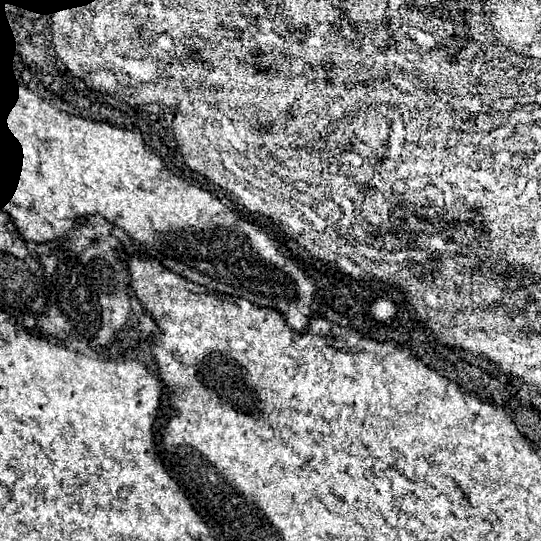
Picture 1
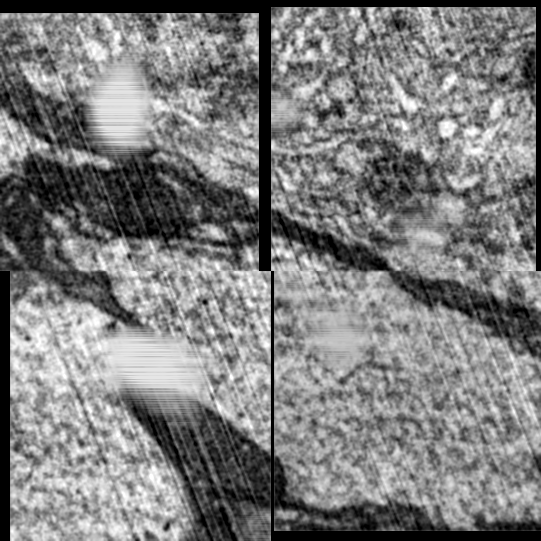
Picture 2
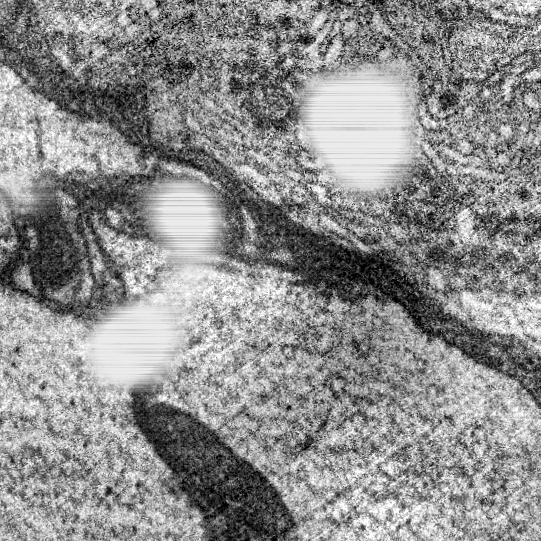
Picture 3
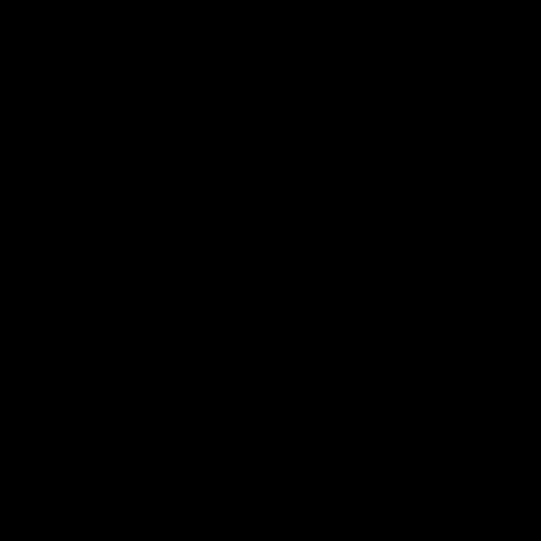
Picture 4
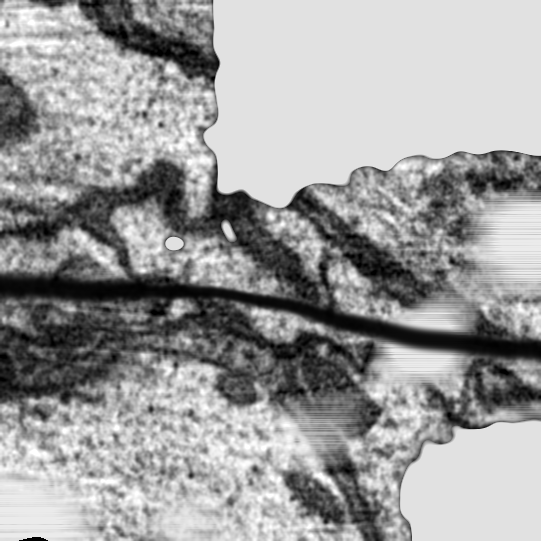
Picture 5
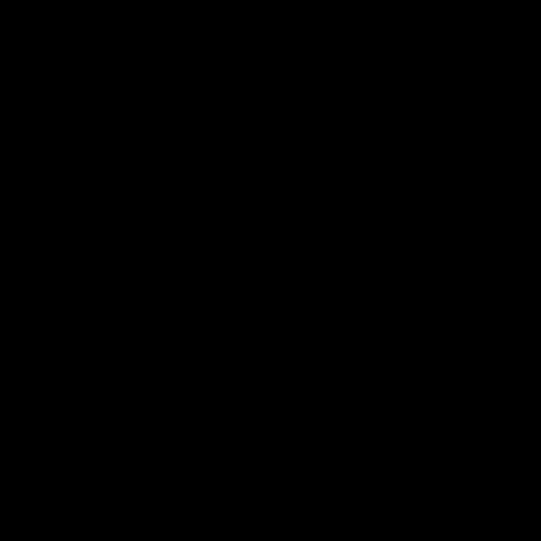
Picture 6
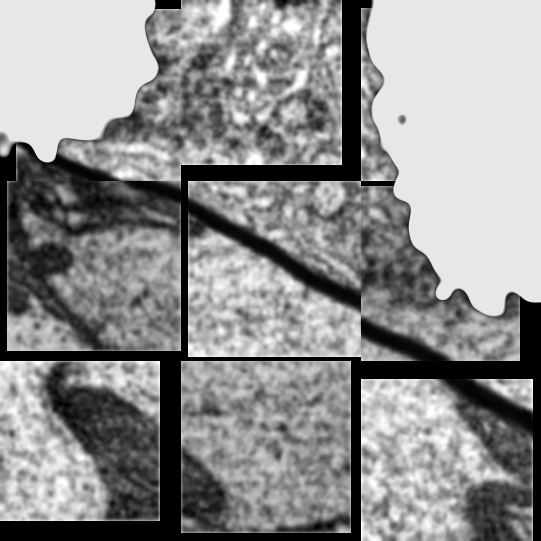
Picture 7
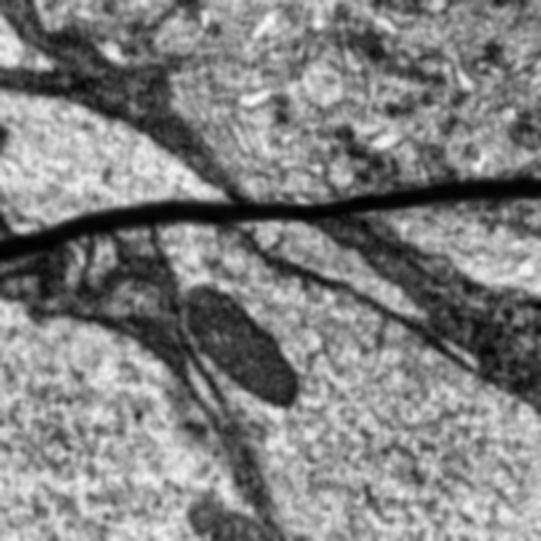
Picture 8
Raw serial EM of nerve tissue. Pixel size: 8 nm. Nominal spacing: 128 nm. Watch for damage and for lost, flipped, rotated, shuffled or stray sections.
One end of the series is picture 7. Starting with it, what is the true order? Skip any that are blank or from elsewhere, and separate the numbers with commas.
7, 2, 3, 1, 8, 5

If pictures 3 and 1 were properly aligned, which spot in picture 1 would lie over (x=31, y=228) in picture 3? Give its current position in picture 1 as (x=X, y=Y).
(x=39, y=247)

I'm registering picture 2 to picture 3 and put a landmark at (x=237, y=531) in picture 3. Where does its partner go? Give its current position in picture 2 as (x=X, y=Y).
(x=254, y=517)

